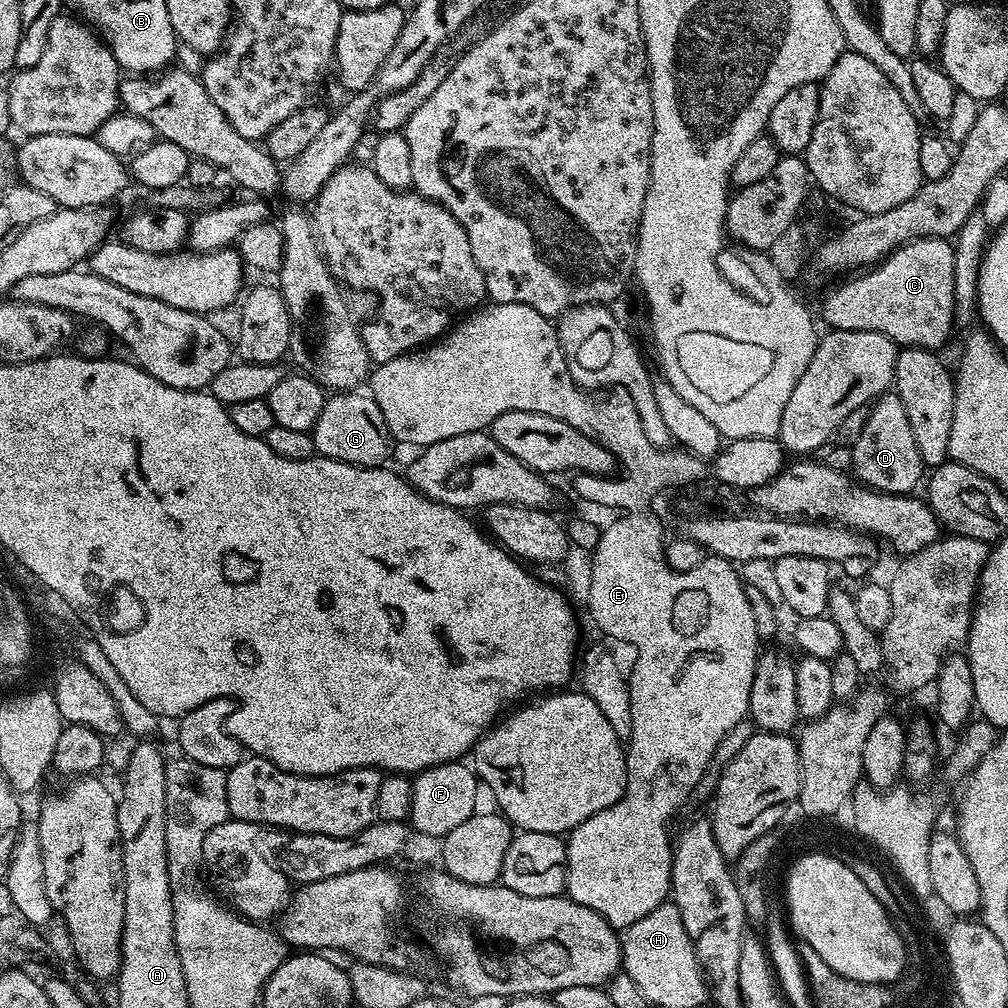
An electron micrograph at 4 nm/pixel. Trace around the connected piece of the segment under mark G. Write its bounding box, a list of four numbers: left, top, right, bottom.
[312,390,394,468]

